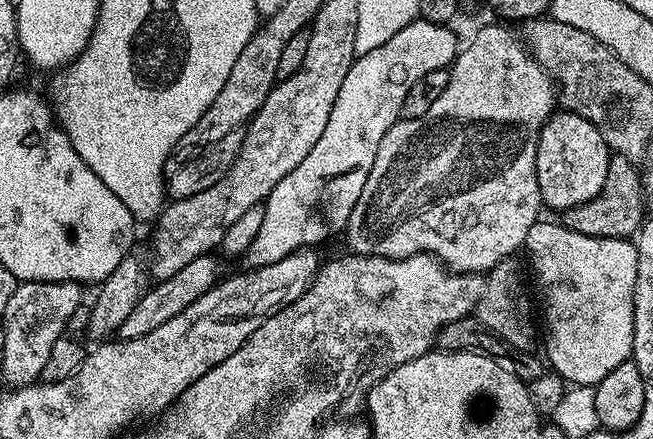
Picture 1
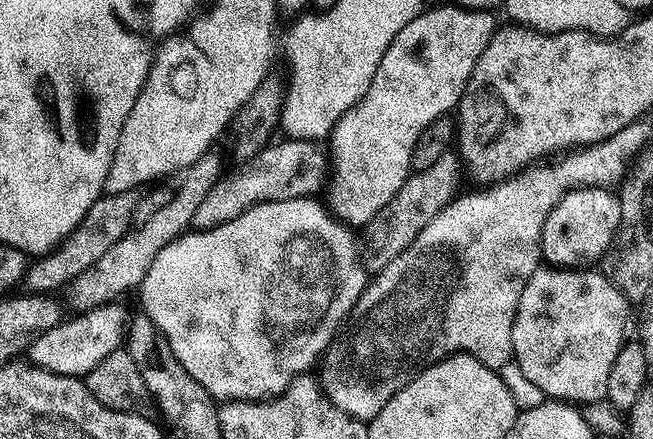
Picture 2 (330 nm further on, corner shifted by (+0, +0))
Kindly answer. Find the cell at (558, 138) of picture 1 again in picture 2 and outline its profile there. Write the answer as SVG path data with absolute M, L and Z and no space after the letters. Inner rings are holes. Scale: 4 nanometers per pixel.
M577 188L561 198L542 226L541 257L560 270L584 270L603 261L620 225L620 202L612 194L605 188Z

